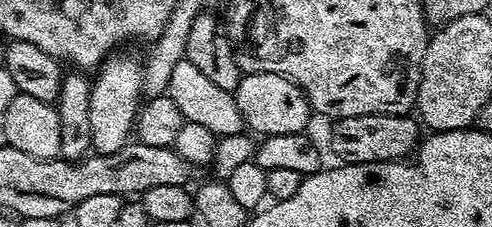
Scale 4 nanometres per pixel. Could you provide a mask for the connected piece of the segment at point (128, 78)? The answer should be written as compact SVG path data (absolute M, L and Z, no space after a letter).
M119 57L108 58L93 78L89 100L89 132L91 145L97 154L112 154L127 145L141 105L142 65L131 58Z

